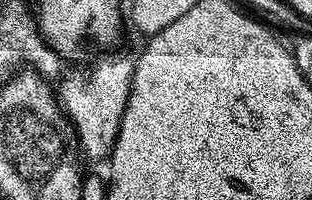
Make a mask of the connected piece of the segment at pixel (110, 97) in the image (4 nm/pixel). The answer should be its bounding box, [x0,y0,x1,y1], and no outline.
[55,55,134,161]

